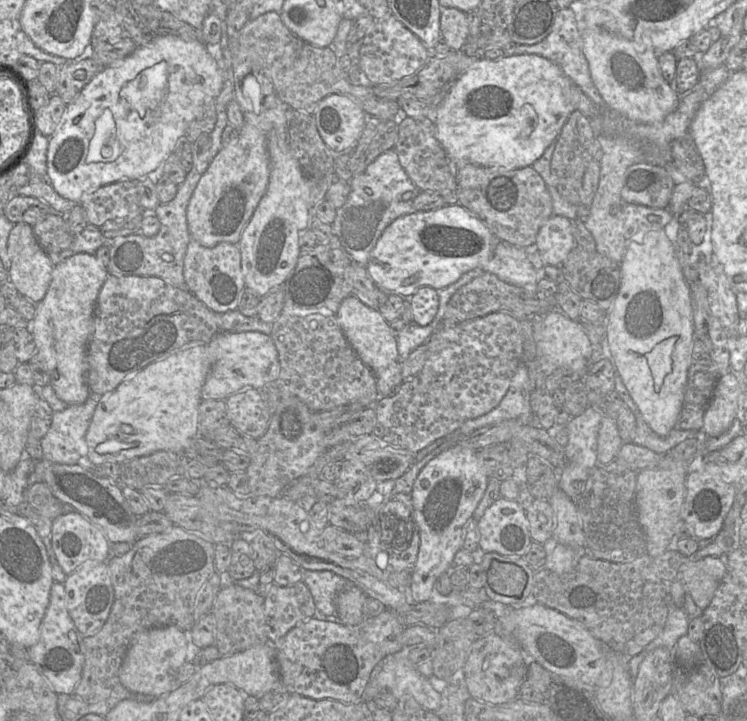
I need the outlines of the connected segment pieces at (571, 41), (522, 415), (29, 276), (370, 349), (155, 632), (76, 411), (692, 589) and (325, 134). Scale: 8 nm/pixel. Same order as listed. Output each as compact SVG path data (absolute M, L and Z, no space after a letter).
M569 8L558 10L551 32L541 42L533 45L513 44L510 48L503 50L505 50L507 55L536 54L551 60L561 68L563 73L577 85L596 106L602 110L606 109L604 101L591 79L588 62L583 52L581 33L576 14Z
M520 363L516 369L516 372L513 375L509 389L506 392L505 396L500 401L500 403L490 412L482 416L479 416L478 418L466 420L458 429L457 431L458 435L468 435L472 431L479 429L481 427L496 424L504 420L510 419L522 420L523 424L537 425L537 420L535 419L535 416L534 419L532 419L533 411L531 407L530 397L531 397L530 377L526 366L523 363Z
M14 224L8 236L7 251L11 261L8 279L20 296L38 303L49 288L54 265L37 241L31 225Z
M356 296L345 297L336 313L337 322L349 345L361 361L371 370L380 397L393 394L404 381L401 372L401 360L397 350L397 339L378 309L369 308Z
M175 625L143 630L133 637L119 671L120 683L128 690L161 697L177 686L179 668L186 661L195 662L197 658L196 647L189 639L189 632L183 631Z
M90 396L83 404L68 405L64 410L54 412L51 426L41 441L44 460L55 464L75 465L80 459L87 457L86 434L100 398Z
M725 557L688 559L679 568L678 579L696 605L704 610L711 602L721 580L728 572Z
M341 93L321 99L312 115L323 142L334 153L353 149L366 126L367 115L358 101Z

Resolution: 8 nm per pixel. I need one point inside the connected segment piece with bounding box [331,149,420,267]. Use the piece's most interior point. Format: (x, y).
(383, 192)

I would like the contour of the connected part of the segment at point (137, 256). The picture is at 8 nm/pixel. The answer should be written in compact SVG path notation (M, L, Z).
M220 45L207 46L207 48L212 56L218 61L219 66L224 73L224 85L221 93L215 100L217 116L215 128L209 135L210 147L205 151L201 151L195 143L191 144L193 153L193 165L191 170L186 174L184 182L178 186L173 200L166 204L159 204L154 210L154 215L160 222L160 229L155 236L146 237L139 233L120 237L111 242L109 247L109 262L106 267L109 275L115 277L158 277L173 287L188 291L183 275L184 257L187 246L192 239L187 224L187 206L200 178L207 170L215 155L222 148L222 133L226 125L229 123L226 108L231 101L235 100L233 72L231 67L226 65L223 54L220 53Z

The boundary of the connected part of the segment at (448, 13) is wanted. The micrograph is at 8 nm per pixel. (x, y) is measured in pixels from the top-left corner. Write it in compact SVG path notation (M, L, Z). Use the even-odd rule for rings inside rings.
M442 7L440 14L441 39L444 39L453 51L461 50L469 35L467 15L462 10Z

